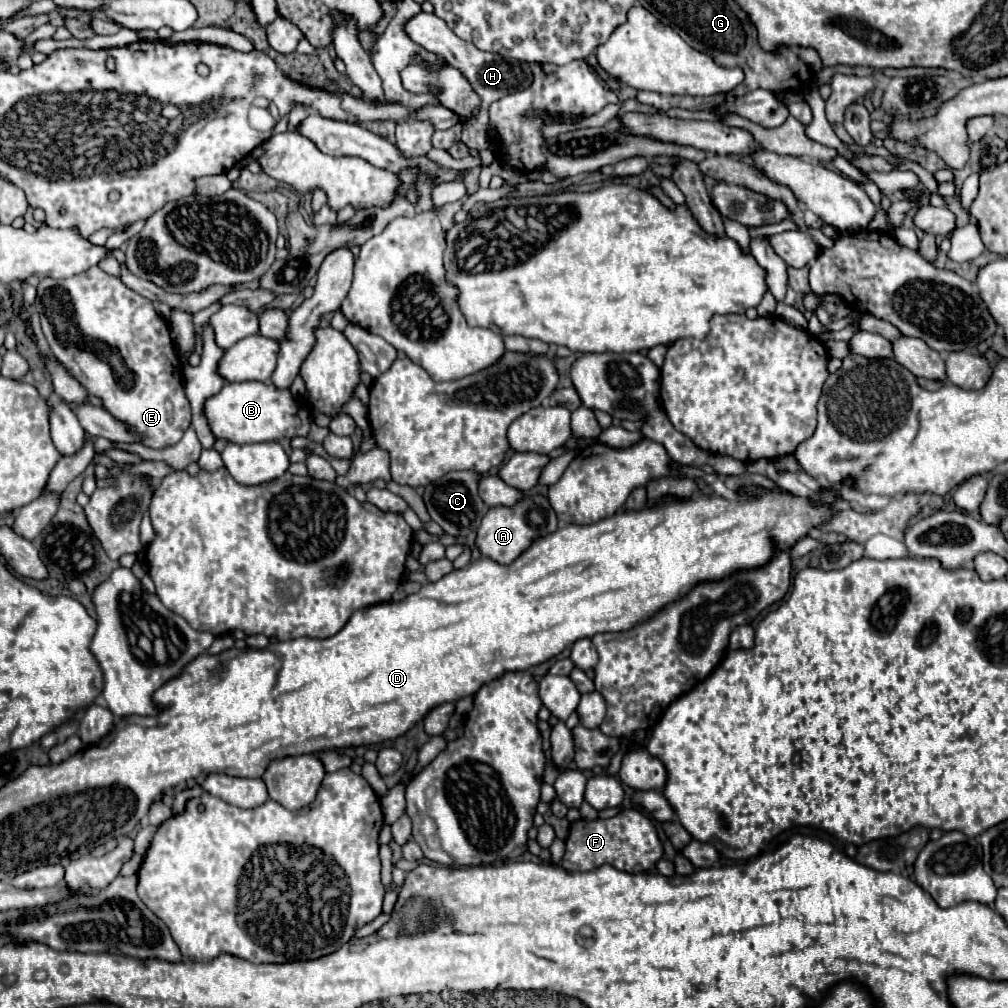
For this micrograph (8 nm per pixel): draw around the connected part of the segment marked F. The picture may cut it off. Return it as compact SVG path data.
M622 808L614 818L572 822L570 834L566 838L566 854L560 866L570 872L588 872L602 864L610 864L616 870L628 874L648 874L654 872L662 852L662 842L650 818L644 816L638 808Z

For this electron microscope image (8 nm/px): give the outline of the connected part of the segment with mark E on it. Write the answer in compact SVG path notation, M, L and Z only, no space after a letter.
M92 266L70 278L44 278L38 284L34 306L56 360L86 388L88 396L98 396L106 412L110 412L130 432L136 432L144 446L166 448L174 446L184 436L192 412L180 380L180 358L166 320L152 308L150 300L124 286L118 278L102 272L98 266Z

